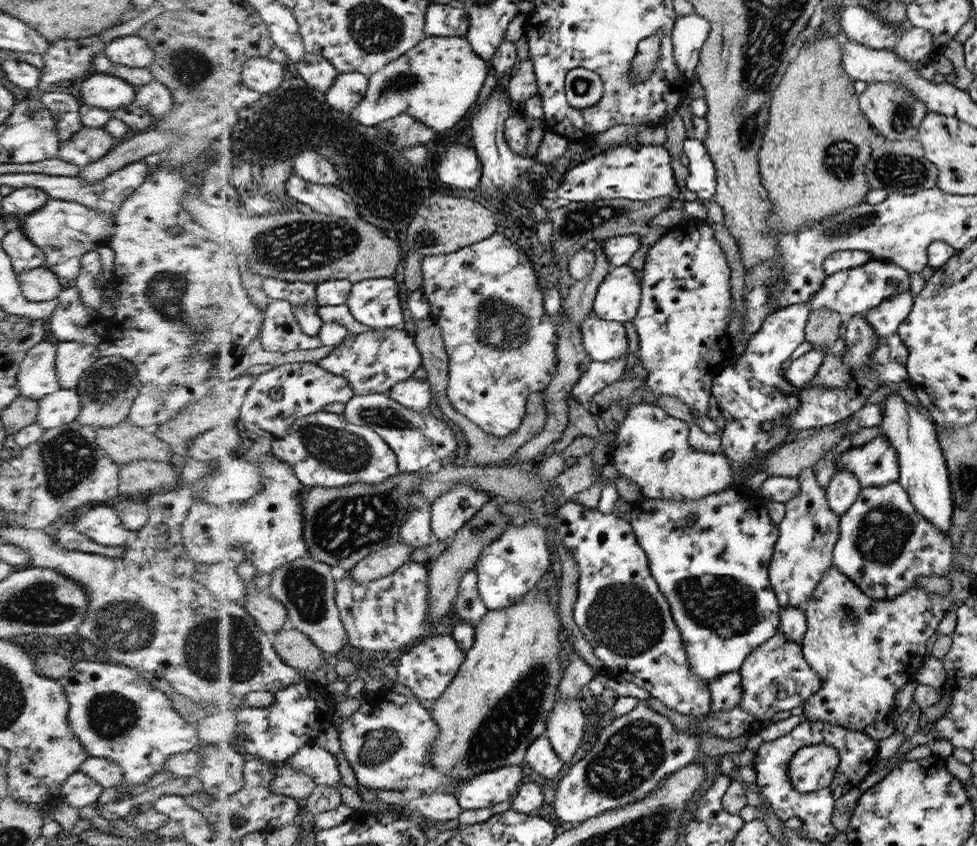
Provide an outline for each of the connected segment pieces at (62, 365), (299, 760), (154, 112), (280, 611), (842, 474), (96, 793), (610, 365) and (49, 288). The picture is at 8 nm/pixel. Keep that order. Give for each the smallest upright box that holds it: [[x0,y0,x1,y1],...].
[[56,341,101,390],[286,744,342,786],[135,79,173,123],[242,589,290,636],[826,468,861,517],[61,771,104,809],[570,353,628,406],[17,266,63,303]]

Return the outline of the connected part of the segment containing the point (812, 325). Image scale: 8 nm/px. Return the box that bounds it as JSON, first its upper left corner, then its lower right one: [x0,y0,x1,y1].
[806,308,844,349]

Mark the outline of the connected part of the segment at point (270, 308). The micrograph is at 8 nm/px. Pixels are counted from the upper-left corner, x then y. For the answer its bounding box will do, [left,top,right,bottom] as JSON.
[262,299,324,352]

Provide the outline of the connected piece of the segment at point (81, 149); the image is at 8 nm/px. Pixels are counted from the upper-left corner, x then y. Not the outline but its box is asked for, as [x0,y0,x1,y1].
[55,126,115,166]

